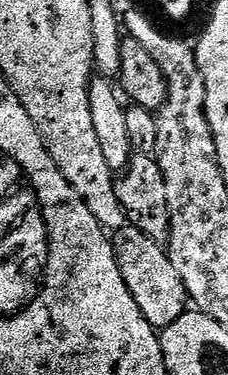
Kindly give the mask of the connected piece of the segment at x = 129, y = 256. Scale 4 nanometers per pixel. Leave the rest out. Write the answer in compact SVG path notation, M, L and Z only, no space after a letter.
M136 243L119 244L116 247L116 260L142 317L146 317L152 327L163 329L185 318L184 306L190 303L188 290L184 287L182 277L178 277L178 269L174 269L163 250L151 245L143 246L139 247Z

